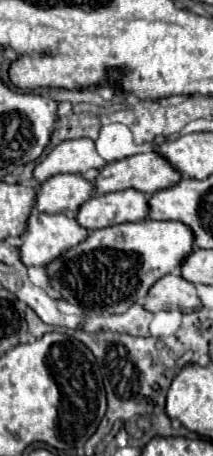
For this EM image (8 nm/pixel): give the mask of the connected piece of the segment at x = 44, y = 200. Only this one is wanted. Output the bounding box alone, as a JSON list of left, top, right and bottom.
[33,174,93,216]

